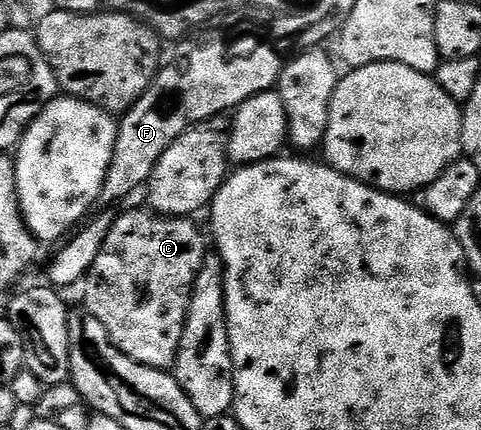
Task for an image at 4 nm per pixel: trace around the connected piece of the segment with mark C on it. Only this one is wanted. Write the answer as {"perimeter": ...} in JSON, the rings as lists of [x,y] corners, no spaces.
{"perimeter":[[[151,209],[128,210],[121,218],[113,221],[110,232],[102,244],[98,260],[90,268],[83,283],[83,309],[93,314],[106,328],[108,339],[126,356],[138,364],[155,370],[171,371],[176,364],[178,348],[182,340],[184,325],[188,319],[188,301],[192,298],[192,289],[198,272],[204,263],[206,234],[195,226],[191,217],[165,218]]]}

